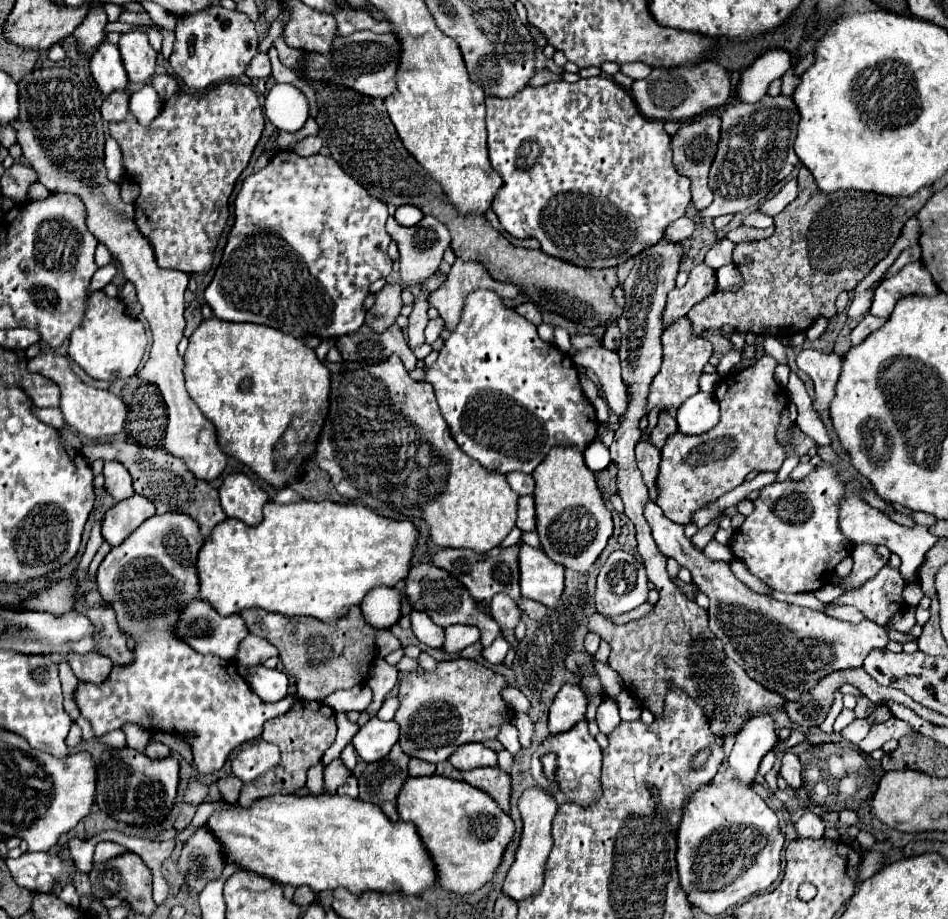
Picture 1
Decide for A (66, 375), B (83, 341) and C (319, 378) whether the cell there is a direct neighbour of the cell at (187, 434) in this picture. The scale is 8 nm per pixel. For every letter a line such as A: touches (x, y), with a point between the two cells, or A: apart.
A: touches (126, 411)
B: touches (132, 375)
C: touches (202, 410)

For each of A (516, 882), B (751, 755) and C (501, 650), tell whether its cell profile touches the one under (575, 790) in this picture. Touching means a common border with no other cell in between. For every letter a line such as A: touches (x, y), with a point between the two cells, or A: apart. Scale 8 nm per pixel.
A: touches (547, 794)
B: apart
C: apart

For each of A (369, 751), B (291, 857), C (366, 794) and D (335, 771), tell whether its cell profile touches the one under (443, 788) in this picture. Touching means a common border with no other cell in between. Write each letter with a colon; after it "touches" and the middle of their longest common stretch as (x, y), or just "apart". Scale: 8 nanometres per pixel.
A: apart
B: touches (424, 846)
C: touches (399, 795)
D: apart

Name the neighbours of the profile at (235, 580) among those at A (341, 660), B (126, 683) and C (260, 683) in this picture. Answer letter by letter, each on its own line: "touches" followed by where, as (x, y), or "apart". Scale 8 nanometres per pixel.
A: touches (299, 615)
B: touches (197, 570)
C: apart

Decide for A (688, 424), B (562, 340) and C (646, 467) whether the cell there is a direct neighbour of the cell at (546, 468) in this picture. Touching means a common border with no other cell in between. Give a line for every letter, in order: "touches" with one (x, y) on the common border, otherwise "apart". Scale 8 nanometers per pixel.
A: apart
B: apart
C: apart

